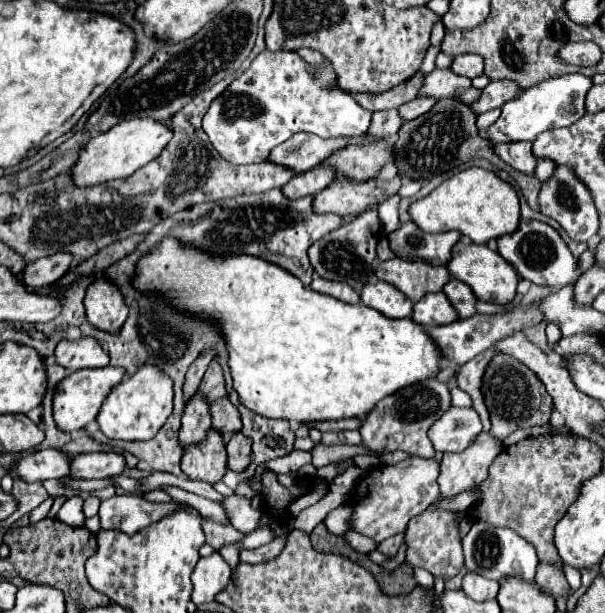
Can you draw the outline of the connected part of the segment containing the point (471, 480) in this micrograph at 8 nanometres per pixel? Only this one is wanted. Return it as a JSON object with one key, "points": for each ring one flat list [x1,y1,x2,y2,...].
{"points":[[481,433,471,447,461,453,445,453,439,473,441,499,455,497,463,491,479,487,489,473,489,465,503,451,503,443,489,433]]}

